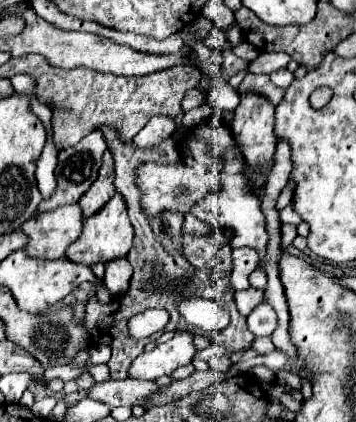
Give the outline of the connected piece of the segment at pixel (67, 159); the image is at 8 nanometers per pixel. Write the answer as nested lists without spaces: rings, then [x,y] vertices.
[[[91,131],[91,133],[89,133],[87,137],[83,137],[77,145],[59,151],[59,163],[57,163],[57,169],[55,169],[57,187],[55,187],[55,193],[53,193],[47,201],[41,201],[39,211],[51,211],[51,209],[61,207],[61,205],[77,203],[79,197],[81,197],[81,195],[93,185],[93,181],[97,179],[97,173],[99,173],[99,167],[101,167],[101,157],[103,157],[105,149],[107,149],[107,143],[105,143],[103,133],[101,133],[101,131]]]

